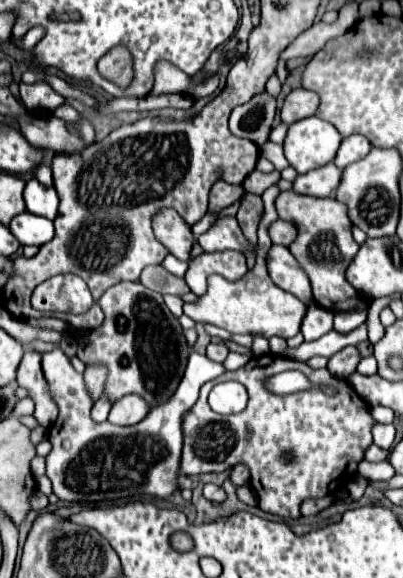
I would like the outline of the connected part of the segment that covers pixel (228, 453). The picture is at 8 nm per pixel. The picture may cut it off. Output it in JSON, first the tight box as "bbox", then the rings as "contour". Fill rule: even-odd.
{"bbox":[181,354,375,518],"contour":[[[273,354],[255,356],[243,368],[239,368],[235,372],[225,372],[225,376],[223,378],[219,376],[217,380],[219,382],[227,382],[227,380],[241,382],[249,392],[249,404],[241,414],[223,416],[223,414],[213,412],[207,404],[207,394],[211,392],[211,388],[217,382],[215,380],[207,382],[201,388],[201,396],[199,396],[195,408],[191,408],[191,412],[187,412],[185,420],[183,420],[185,440],[183,440],[183,456],[181,456],[181,474],[195,476],[195,474],[209,474],[209,472],[225,472],[237,464],[243,464],[249,468],[250,486],[258,496],[258,507],[269,514],[277,514],[283,518],[299,518],[301,516],[299,506],[305,498],[333,494],[333,492],[345,488],[347,482],[357,474],[357,464],[363,460],[363,452],[373,442],[371,430],[375,426],[375,420],[371,416],[367,402],[361,400],[357,396],[357,392],[353,392],[353,388],[349,388],[347,380],[341,380],[341,378],[329,374],[327,368],[313,370],[305,362],[297,362],[297,360],[273,356]],[[283,370],[301,370],[313,384],[331,384],[333,388],[337,388],[337,396],[325,396],[321,390],[295,392],[289,396],[273,396],[271,392],[265,390],[263,382],[267,376],[273,376]],[[285,450],[293,452],[295,462],[281,460],[281,454]]]}

